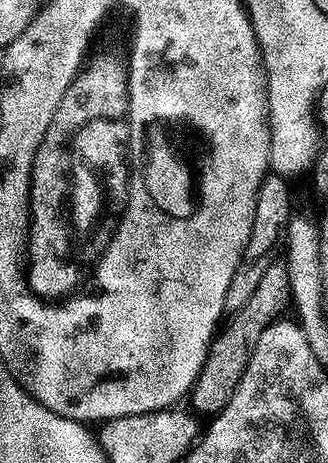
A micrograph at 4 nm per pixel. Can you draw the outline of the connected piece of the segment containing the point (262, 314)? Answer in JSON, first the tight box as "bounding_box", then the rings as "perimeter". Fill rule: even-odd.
{"bounding_box":[190,261,291,417],"perimeter":[[[280,261],[271,262],[266,273],[262,275],[262,281],[258,283],[258,289],[254,289],[254,294],[250,296],[250,301],[231,312],[230,318],[219,328],[210,345],[208,362],[204,364],[204,371],[190,392],[193,407],[191,410],[197,416],[215,417],[222,409],[226,409],[226,401],[234,397],[234,389],[238,389],[238,381],[242,381],[246,365],[250,365],[250,357],[258,345],[258,337],[262,337],[268,326],[287,312],[284,310],[289,310],[291,301],[287,267]]]}

